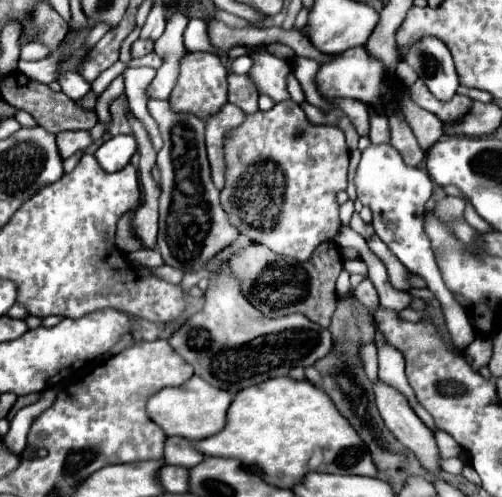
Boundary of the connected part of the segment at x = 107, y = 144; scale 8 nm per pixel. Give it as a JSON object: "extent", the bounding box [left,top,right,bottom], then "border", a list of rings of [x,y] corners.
{"extent":[95,134,137,172],"border":[[[125,134],[125,136],[115,136],[105,140],[97,152],[95,158],[101,164],[103,170],[107,172],[117,172],[123,166],[127,166],[133,158],[133,154],[137,152],[137,142],[133,134]]]}

